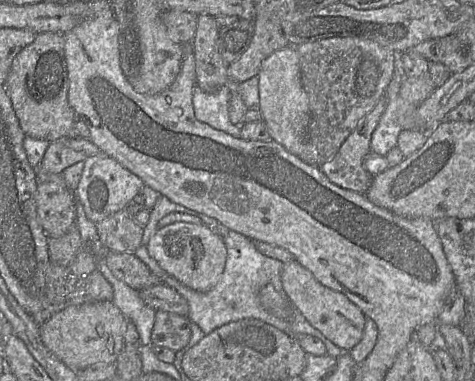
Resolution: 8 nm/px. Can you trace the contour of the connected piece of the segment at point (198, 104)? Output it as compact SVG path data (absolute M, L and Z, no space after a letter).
M231 83L225 84L214 93L206 93L197 85L193 91L193 109L198 121L240 138L241 125L234 125L229 118L228 104L233 92Z

